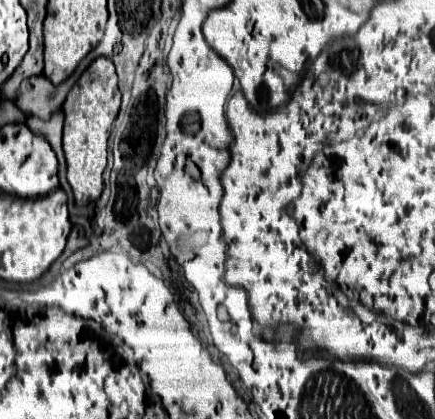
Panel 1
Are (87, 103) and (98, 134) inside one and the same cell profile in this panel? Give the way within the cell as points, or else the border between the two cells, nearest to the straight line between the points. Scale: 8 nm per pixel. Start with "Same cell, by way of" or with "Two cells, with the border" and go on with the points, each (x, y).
Same cell, by way of (91, 116)

